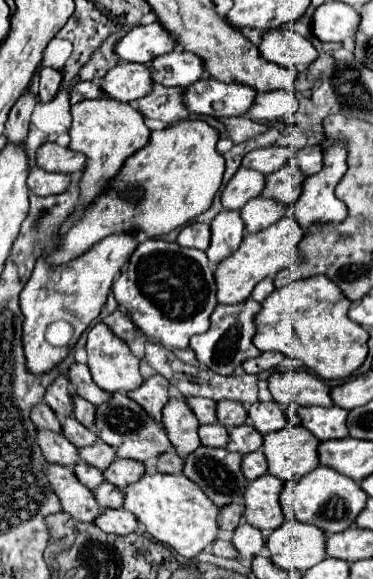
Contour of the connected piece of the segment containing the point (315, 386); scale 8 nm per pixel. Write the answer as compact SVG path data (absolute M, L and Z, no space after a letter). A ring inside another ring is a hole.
M306 370L274 372L268 388L276 402L288 406L332 406L330 386Z

